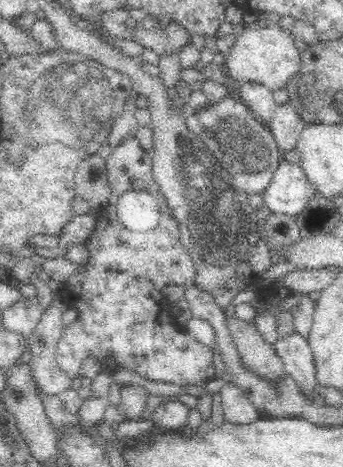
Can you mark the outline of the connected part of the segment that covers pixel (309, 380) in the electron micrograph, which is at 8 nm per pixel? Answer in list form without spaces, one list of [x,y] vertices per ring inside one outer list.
[[[292,330],[279,336],[274,347],[282,358],[283,369],[292,374],[306,391],[314,390],[316,367],[308,339]]]

